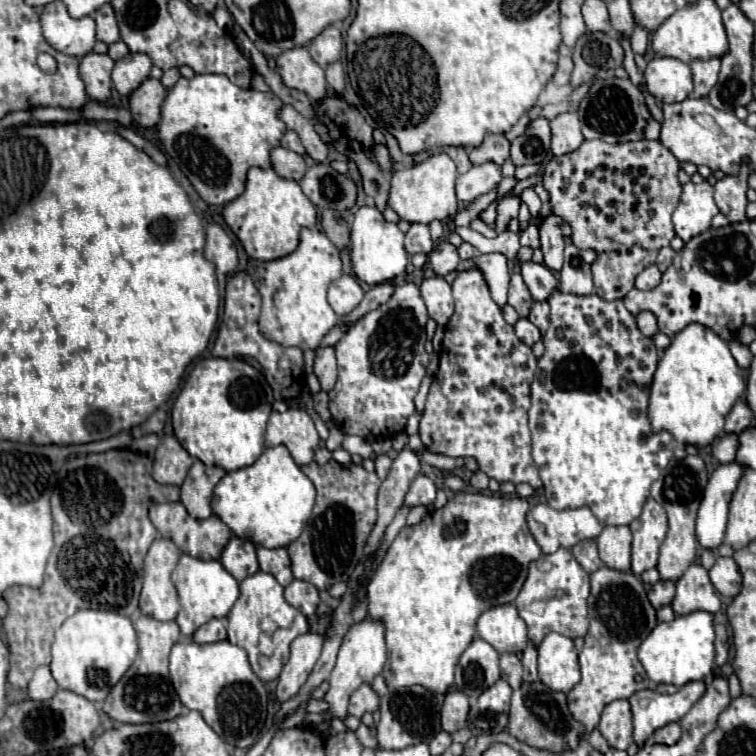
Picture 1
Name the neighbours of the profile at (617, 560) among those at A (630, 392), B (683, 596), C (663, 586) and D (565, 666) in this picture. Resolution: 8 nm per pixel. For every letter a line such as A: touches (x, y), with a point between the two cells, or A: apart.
A: touches (616, 525)
B: apart
C: apart
D: apart

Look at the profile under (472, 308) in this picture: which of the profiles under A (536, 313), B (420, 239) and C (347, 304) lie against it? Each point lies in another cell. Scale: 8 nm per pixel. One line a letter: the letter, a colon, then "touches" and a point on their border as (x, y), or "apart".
A: apart
B: apart
C: apart

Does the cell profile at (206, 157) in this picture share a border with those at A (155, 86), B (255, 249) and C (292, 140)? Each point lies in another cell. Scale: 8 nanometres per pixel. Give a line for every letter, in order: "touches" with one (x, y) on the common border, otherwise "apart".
A: touches (159, 110)
B: touches (245, 182)
C: touches (282, 136)

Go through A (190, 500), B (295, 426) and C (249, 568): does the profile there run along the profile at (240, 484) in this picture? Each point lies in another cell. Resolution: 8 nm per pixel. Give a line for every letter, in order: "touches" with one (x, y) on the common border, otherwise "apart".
A: touches (213, 491)
B: touches (288, 452)
C: touches (244, 538)

